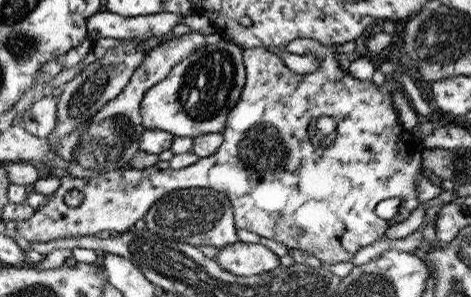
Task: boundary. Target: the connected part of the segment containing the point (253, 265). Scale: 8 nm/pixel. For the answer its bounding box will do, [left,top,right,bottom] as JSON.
[214,242,280,276]

